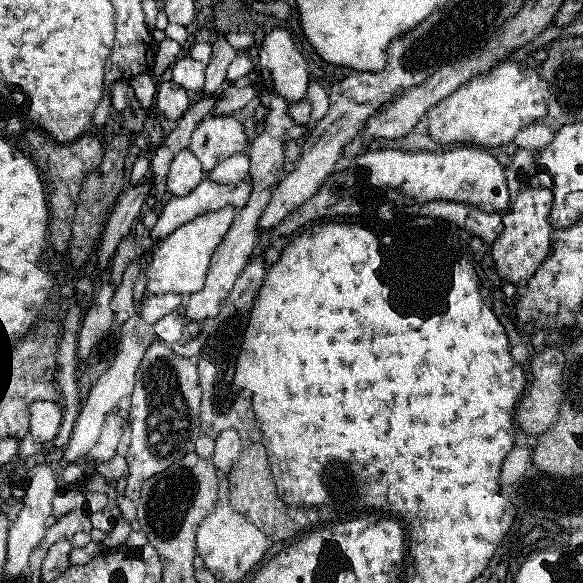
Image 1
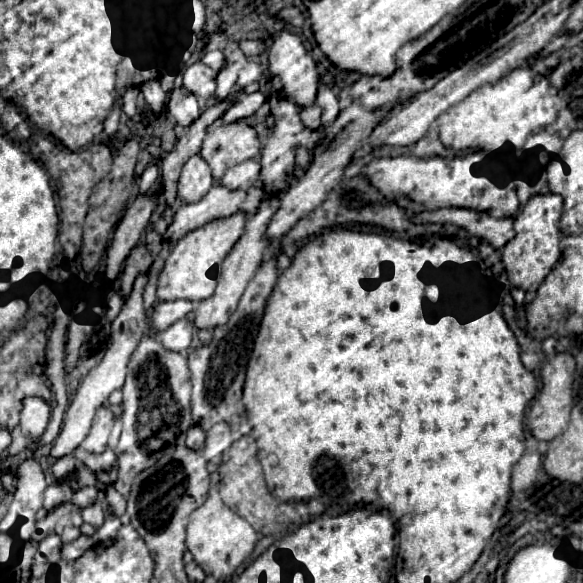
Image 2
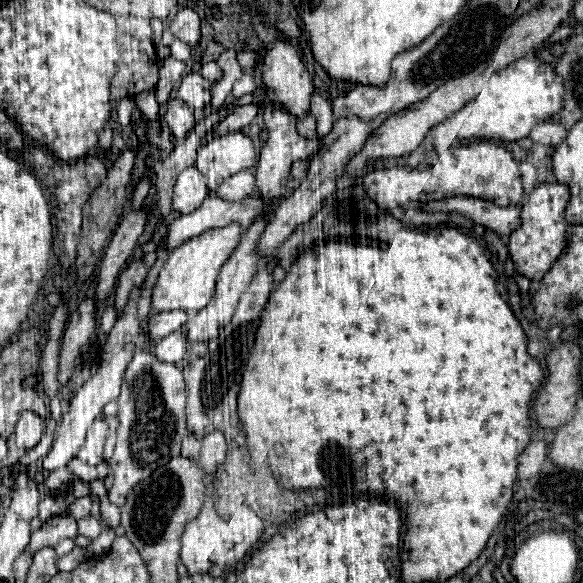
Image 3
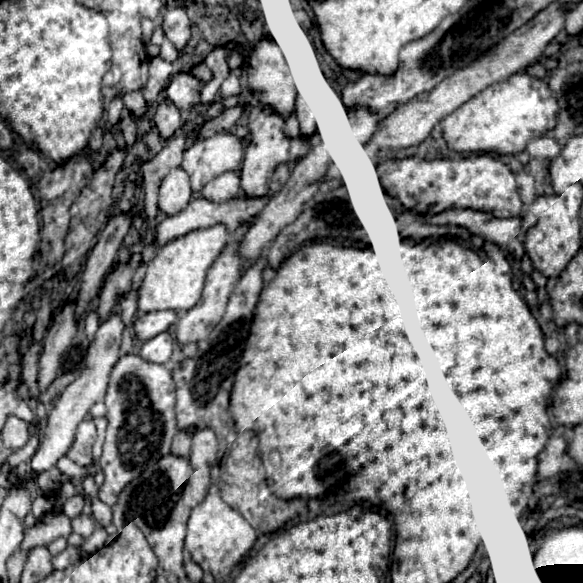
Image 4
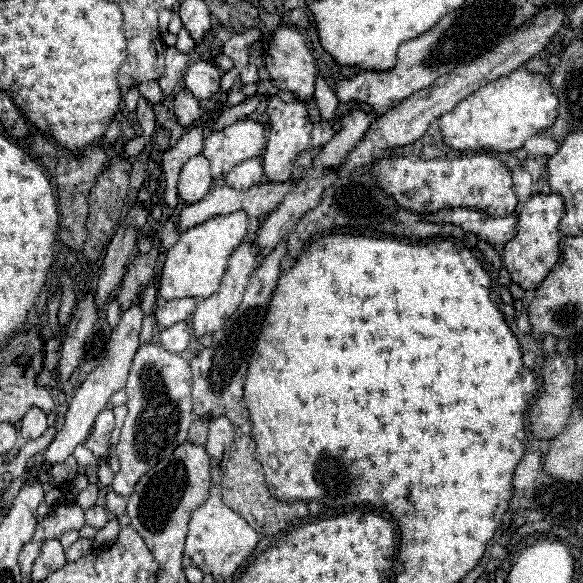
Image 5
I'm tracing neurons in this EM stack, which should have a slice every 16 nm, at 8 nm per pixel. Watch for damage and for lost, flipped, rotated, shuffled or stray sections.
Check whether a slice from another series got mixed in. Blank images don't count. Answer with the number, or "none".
none

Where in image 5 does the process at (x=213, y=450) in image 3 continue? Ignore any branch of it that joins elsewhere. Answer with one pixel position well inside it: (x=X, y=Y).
(x=221, y=437)

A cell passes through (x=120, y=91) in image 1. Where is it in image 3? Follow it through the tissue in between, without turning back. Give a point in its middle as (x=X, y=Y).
(x=125, y=108)

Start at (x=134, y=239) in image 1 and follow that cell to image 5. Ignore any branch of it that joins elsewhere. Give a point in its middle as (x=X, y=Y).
(x=138, y=278)

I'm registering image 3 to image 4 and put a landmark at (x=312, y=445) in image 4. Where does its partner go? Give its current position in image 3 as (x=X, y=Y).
(x=315, y=439)

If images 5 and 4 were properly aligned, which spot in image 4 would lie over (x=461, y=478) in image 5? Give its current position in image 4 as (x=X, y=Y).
(x=455, y=477)

